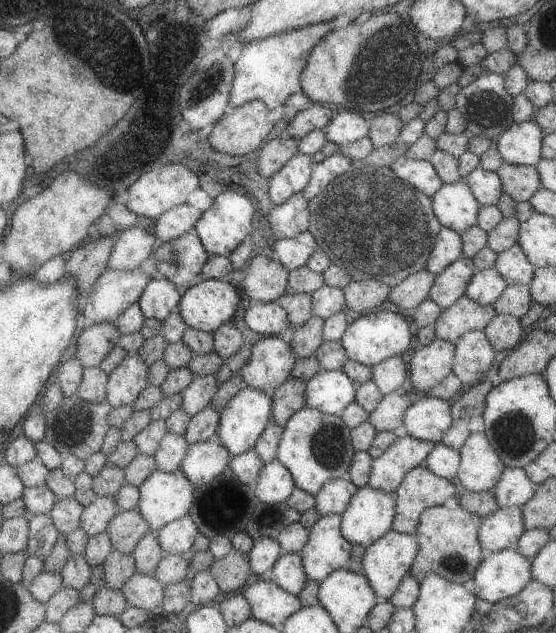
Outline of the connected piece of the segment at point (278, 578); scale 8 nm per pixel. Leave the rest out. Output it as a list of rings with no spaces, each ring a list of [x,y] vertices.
[[[284,553],[271,566],[270,581],[278,588],[297,595],[307,581],[303,573],[301,556],[298,553]]]

